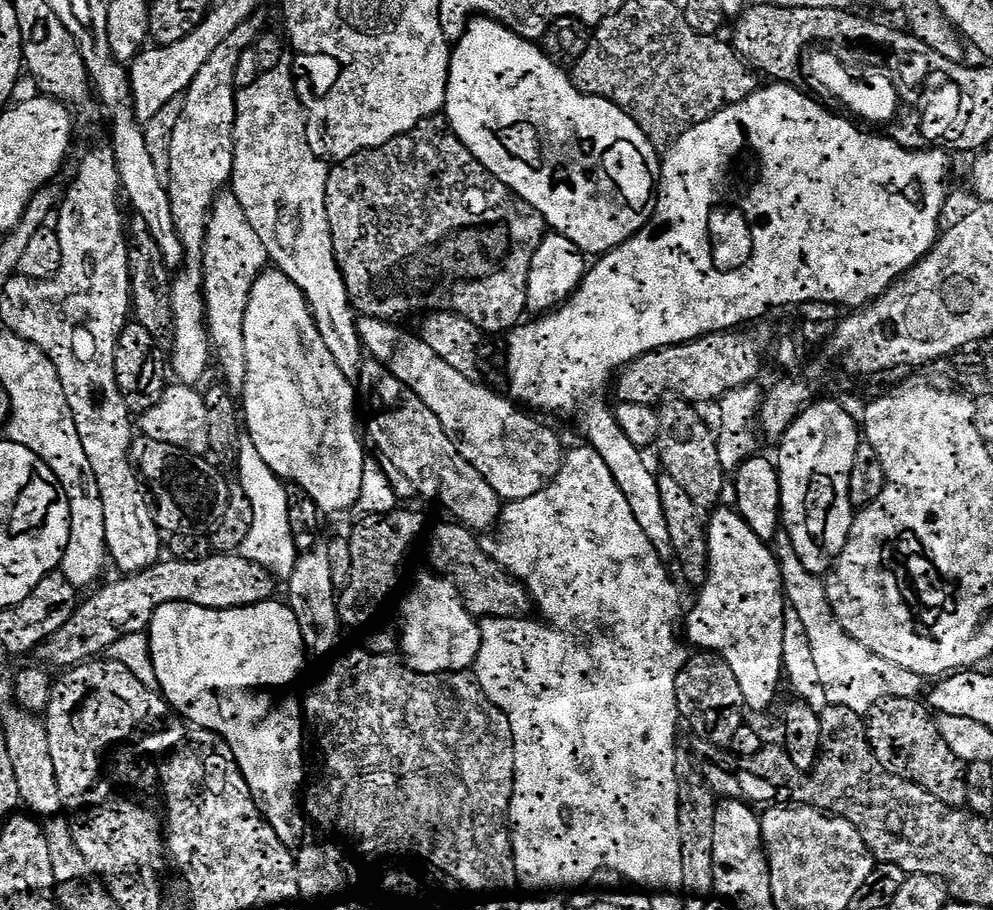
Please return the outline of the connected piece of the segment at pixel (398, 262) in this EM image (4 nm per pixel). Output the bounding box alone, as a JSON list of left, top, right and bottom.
[325,126,527,330]

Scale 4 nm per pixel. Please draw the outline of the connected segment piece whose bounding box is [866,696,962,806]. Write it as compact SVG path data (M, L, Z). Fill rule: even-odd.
M889 696L887 700L878 701L866 713L868 744L872 747L872 752L885 773L892 769L892 760L896 760L900 762L898 766L906 768L906 772L910 774L914 772L918 782L920 780L928 782L927 786L930 786L930 790L934 788L934 794L938 794L938 802L941 805L952 806L957 803L955 800L960 796L962 764L947 748L933 717L928 717L928 714L930 715L929 709L923 703L920 705L914 698Z

